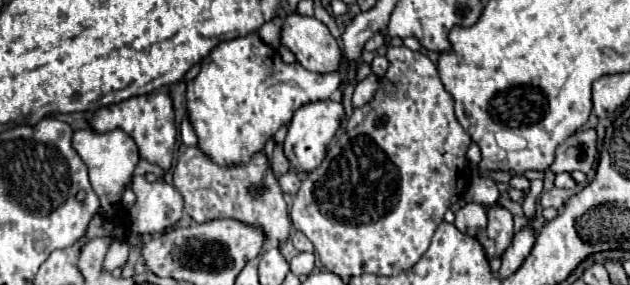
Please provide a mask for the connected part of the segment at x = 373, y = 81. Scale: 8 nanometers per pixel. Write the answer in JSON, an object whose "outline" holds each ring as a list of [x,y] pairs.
{"outline":[[[373,73],[369,77],[365,77],[363,81],[359,81],[355,87],[355,93],[353,93],[353,107],[363,107],[367,101],[371,101],[377,87],[379,87],[379,77]]]}

